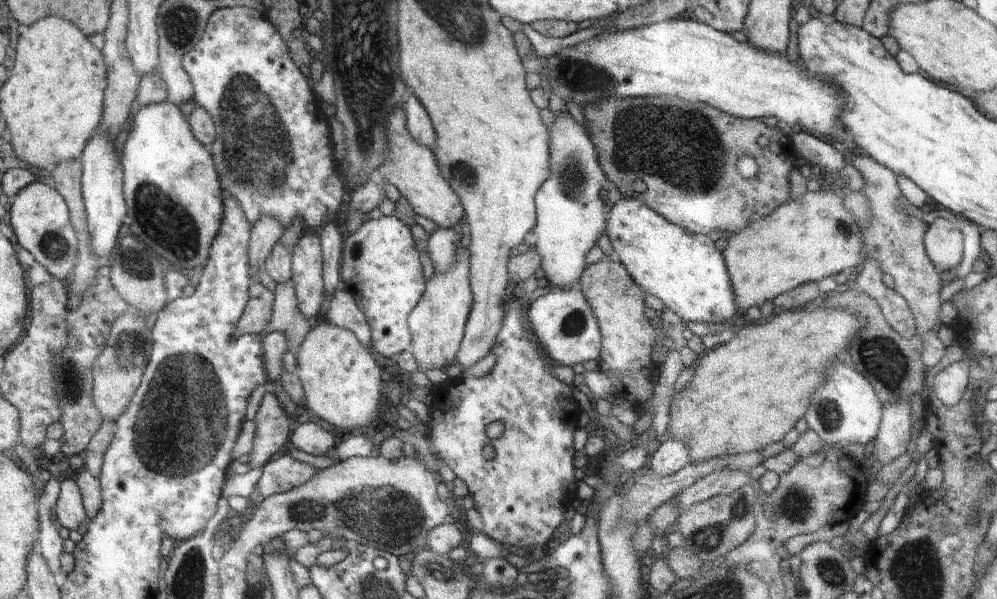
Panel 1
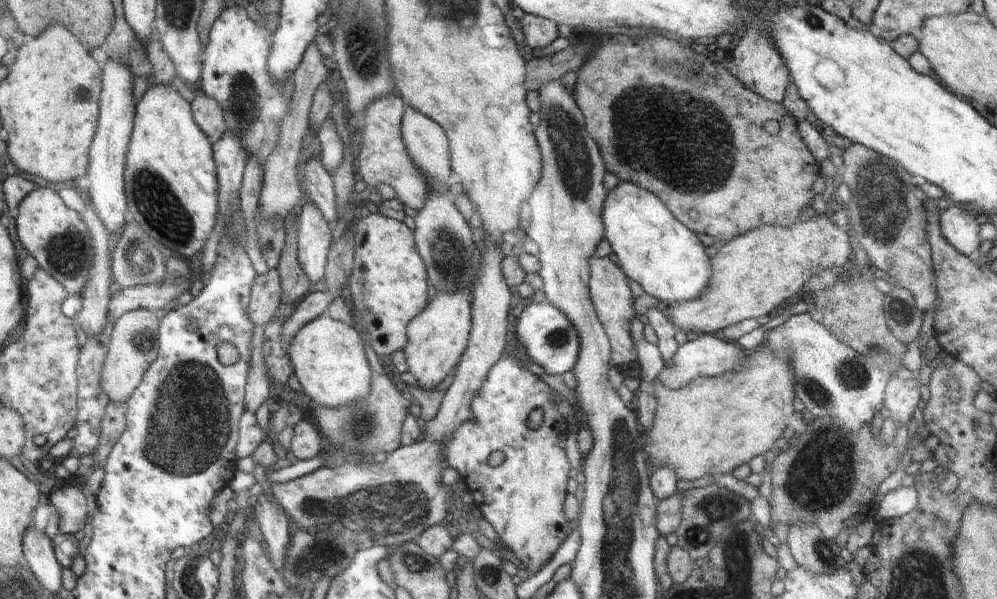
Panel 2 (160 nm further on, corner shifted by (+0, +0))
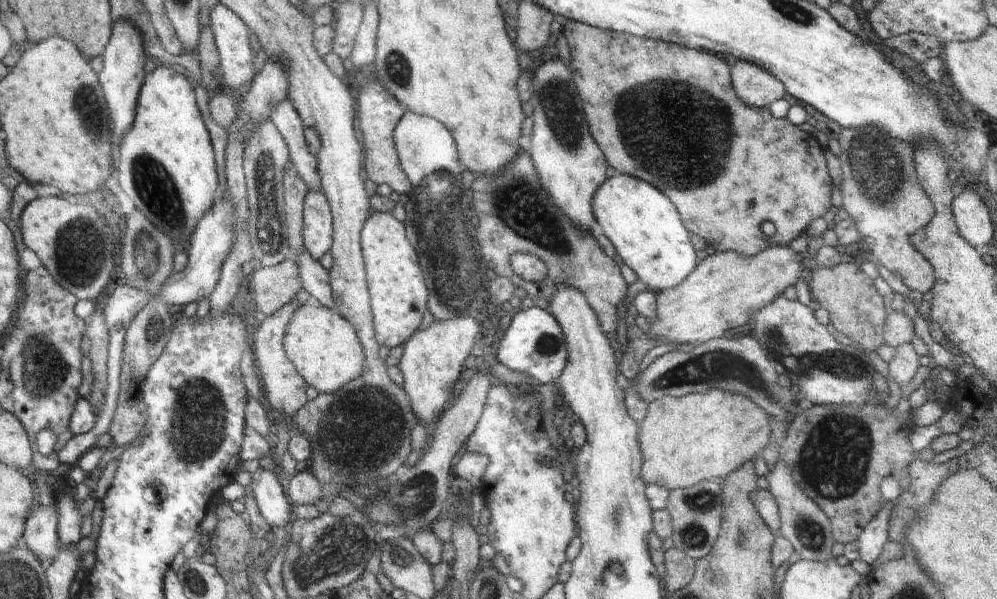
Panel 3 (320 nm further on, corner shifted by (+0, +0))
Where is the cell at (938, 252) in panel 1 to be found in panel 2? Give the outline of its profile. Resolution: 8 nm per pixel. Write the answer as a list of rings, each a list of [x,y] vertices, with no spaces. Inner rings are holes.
[[[956,205],[942,209],[938,218],[944,238],[963,255],[968,256],[981,248],[978,238],[978,228],[981,226],[976,222],[974,214]]]

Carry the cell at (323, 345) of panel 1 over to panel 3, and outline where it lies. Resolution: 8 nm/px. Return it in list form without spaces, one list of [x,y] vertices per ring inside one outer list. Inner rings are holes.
[[[318,302],[300,305],[293,312],[285,330],[283,347],[307,386],[314,387],[320,393],[341,389],[363,369],[364,349],[354,327],[342,315]]]

